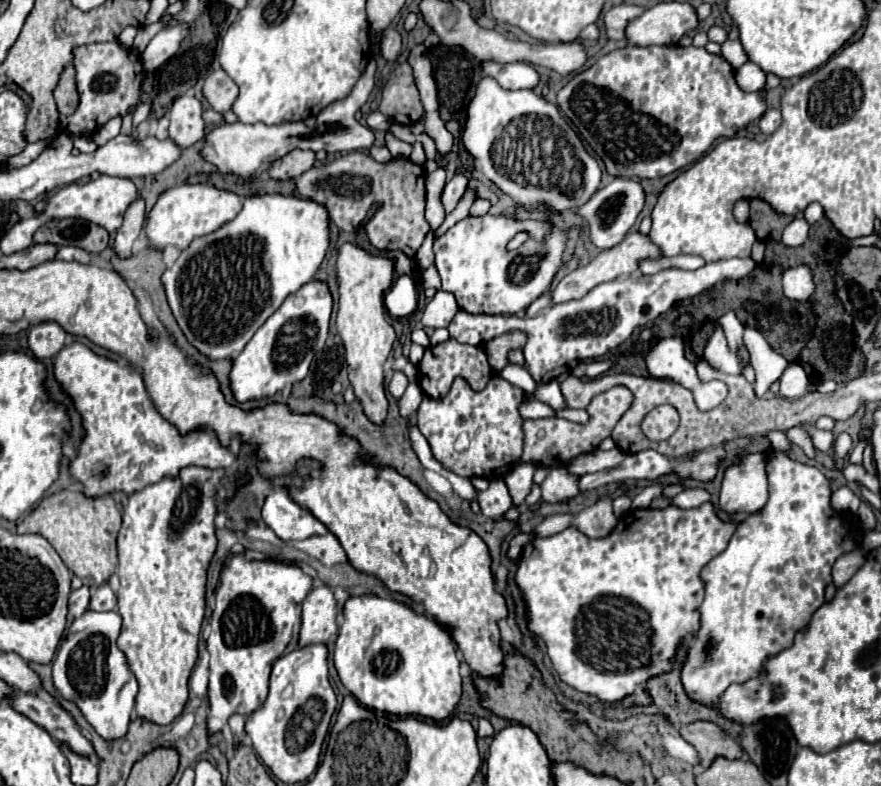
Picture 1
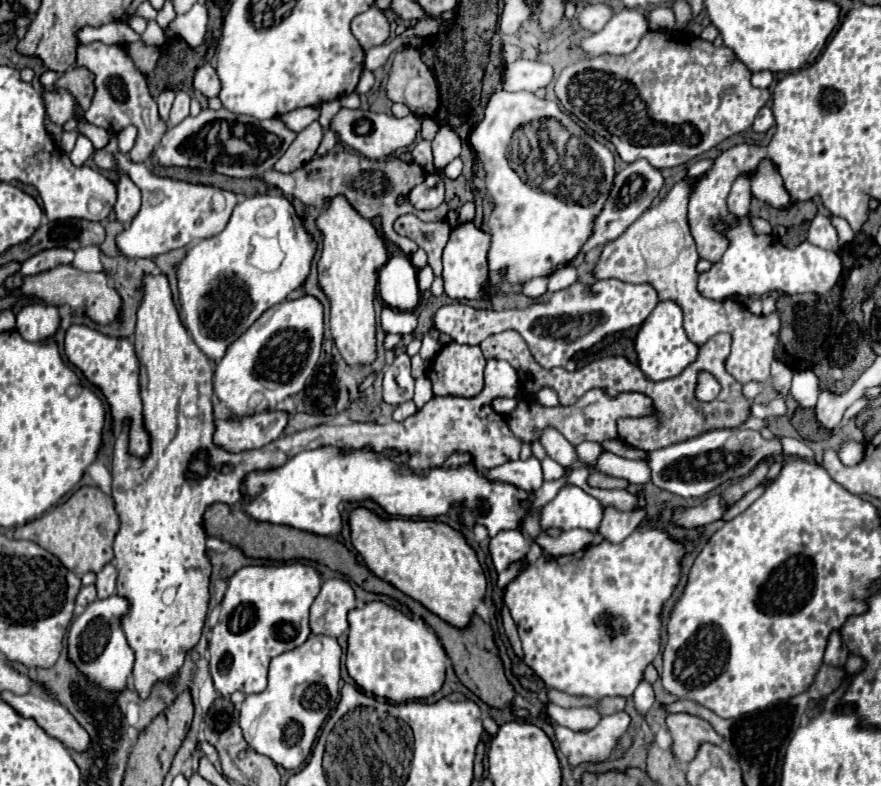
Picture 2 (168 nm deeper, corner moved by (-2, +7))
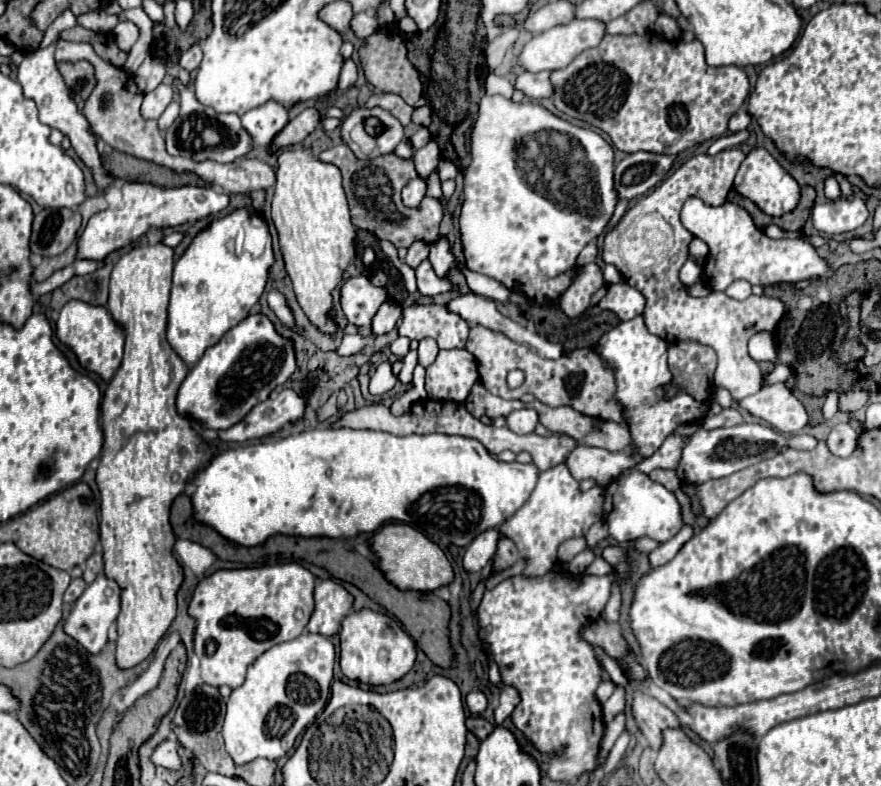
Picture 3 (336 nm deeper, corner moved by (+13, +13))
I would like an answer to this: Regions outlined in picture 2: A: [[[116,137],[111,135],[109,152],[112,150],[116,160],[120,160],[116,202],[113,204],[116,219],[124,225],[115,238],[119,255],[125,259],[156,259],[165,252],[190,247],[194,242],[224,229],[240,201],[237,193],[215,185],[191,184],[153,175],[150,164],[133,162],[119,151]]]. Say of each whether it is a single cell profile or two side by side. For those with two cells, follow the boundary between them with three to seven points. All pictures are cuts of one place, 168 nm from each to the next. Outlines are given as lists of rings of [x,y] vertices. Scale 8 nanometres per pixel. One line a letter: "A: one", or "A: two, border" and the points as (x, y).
A: two, border (118, 170), (122, 169), (130, 177), (140, 193), (139, 207), (128, 223), (124, 225)

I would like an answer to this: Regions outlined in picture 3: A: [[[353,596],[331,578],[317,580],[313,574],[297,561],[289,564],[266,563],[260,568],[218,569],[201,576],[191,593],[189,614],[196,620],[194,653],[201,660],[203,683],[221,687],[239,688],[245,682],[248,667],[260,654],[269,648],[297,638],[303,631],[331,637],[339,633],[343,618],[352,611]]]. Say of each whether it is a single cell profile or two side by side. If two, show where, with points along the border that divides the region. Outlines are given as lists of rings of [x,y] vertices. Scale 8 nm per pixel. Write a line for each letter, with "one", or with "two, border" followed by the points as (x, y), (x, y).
A: two, border (317, 580), (313, 587), (313, 609), (305, 629)

